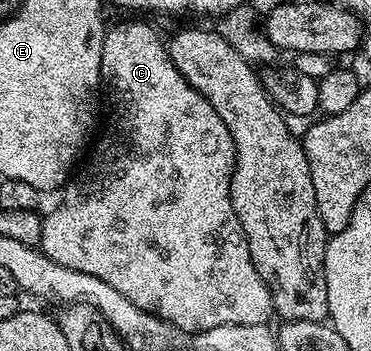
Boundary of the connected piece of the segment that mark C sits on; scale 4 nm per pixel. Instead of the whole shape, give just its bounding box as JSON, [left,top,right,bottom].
[38,21,273,335]

